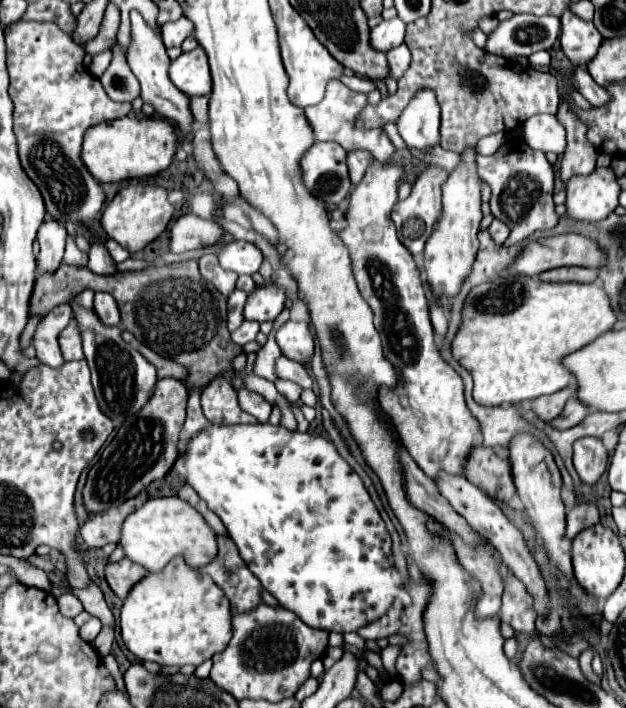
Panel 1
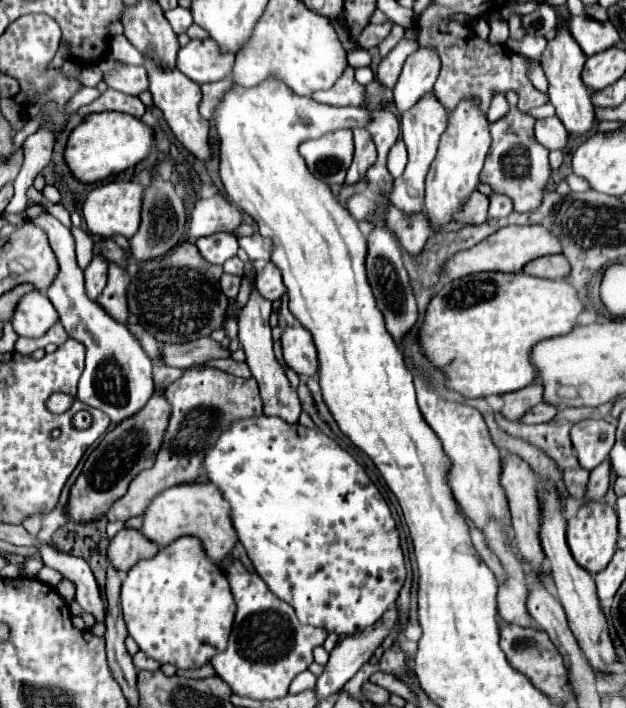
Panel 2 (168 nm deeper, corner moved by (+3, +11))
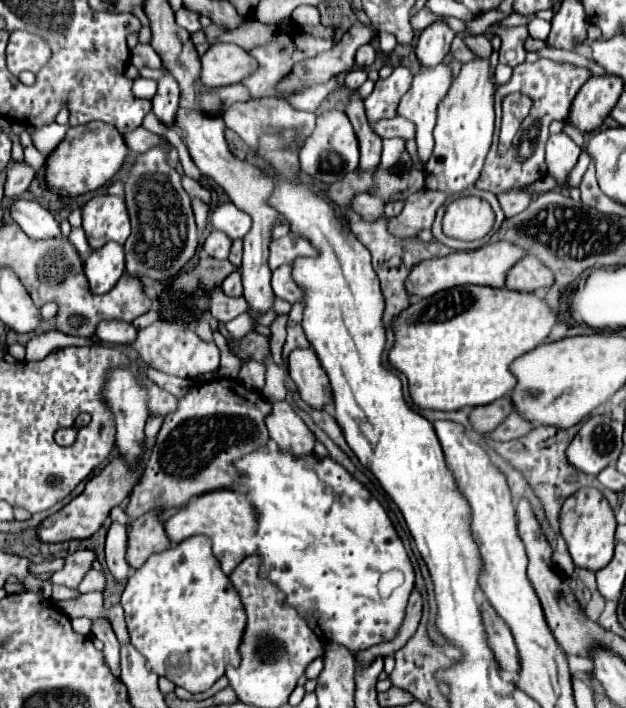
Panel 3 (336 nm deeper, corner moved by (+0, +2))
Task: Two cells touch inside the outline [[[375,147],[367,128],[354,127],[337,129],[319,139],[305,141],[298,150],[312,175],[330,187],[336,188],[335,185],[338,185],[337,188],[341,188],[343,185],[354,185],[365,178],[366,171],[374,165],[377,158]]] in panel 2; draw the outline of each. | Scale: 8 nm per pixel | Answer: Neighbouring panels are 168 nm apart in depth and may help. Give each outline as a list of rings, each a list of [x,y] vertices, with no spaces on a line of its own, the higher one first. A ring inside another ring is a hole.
[[[354,127],[352,134],[354,137],[354,150],[344,186],[354,185],[358,181],[362,181],[365,178],[366,171],[374,165],[377,158],[375,142],[372,141],[372,136],[367,128]]]
[[[352,129],[330,131],[319,139],[301,143],[298,148],[311,174],[330,187],[341,188],[352,163],[354,137]]]

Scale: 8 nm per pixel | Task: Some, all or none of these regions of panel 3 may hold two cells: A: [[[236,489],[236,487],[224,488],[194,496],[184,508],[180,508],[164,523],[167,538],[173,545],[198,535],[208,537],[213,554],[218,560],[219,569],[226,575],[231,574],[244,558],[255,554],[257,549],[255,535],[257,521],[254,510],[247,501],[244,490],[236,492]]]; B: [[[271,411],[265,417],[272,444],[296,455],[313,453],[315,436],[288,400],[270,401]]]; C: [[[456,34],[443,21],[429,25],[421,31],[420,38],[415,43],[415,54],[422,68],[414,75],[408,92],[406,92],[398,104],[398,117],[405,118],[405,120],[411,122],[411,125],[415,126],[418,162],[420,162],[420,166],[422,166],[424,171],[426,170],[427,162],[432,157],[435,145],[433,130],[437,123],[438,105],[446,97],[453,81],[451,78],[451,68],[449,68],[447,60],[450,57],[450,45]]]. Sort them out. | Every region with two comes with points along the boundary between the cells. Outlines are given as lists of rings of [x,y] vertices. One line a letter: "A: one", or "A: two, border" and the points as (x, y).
A: one
B: one
C: two, border (446, 61), (442, 61), (430, 68), (422, 68)

